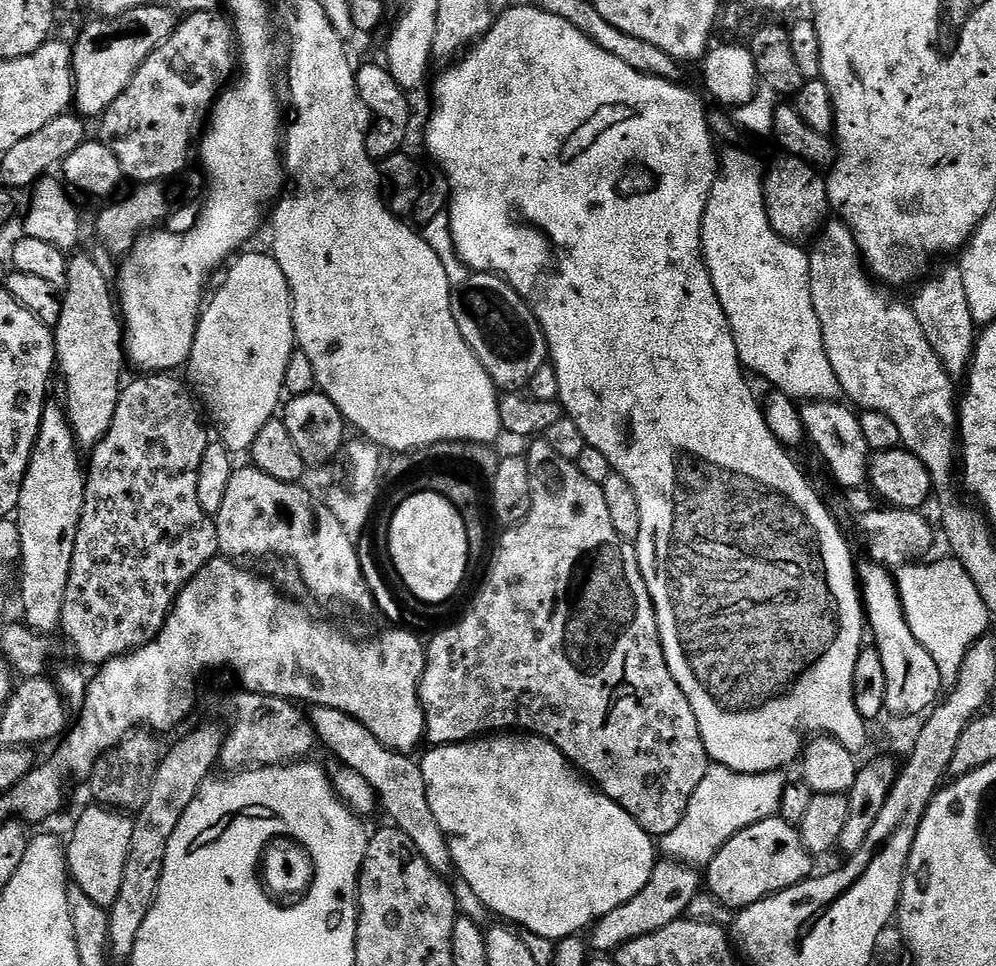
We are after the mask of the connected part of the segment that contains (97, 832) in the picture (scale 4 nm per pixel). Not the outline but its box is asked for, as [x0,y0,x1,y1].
[66,806,134,908]

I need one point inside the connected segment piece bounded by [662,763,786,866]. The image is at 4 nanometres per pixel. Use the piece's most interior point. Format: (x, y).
(726, 802)

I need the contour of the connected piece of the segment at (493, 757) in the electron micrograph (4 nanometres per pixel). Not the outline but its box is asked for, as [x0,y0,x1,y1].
[419,734,658,942]

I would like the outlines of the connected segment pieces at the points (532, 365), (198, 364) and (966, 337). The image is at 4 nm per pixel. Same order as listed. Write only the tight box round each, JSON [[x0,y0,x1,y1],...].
[[452,272,549,389],[186,252,298,454],[910,267,978,378]]

